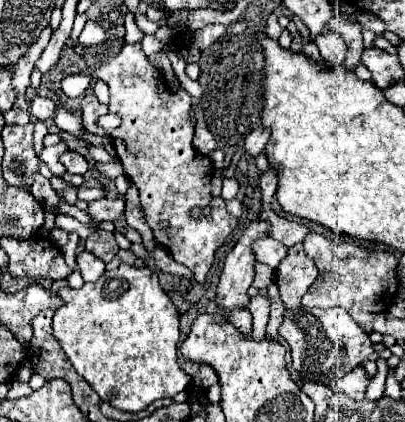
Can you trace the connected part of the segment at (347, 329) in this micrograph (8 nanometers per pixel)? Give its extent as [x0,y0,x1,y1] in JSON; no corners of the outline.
[279,308,373,384]

